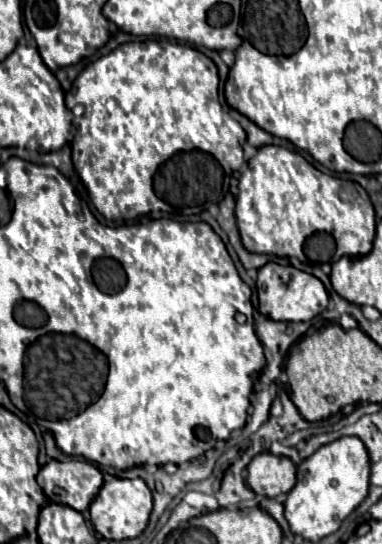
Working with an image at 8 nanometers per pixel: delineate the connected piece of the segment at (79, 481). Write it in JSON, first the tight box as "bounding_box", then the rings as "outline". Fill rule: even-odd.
{"bounding_box":[37,460,103,514],"outline":[[[49,460],[41,468],[37,480],[51,502],[71,506],[81,514],[89,510],[89,504],[93,502],[103,484],[99,468],[79,460],[71,462]]]}

